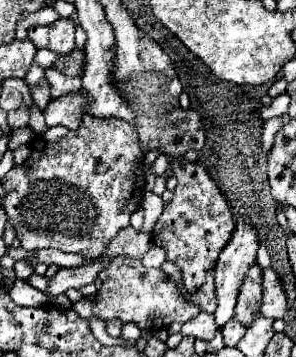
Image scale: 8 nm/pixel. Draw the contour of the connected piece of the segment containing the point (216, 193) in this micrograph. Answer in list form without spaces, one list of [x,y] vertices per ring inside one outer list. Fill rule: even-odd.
[[[181,158],[175,160],[173,174],[179,184],[173,190],[173,200],[165,204],[161,218],[153,228],[153,242],[167,250],[167,260],[175,262],[183,272],[183,284],[189,292],[195,292],[203,280],[207,270],[211,270],[217,262],[217,256],[229,242],[235,222],[227,200],[223,198],[217,184],[211,180],[207,170],[199,164],[189,164]]]

